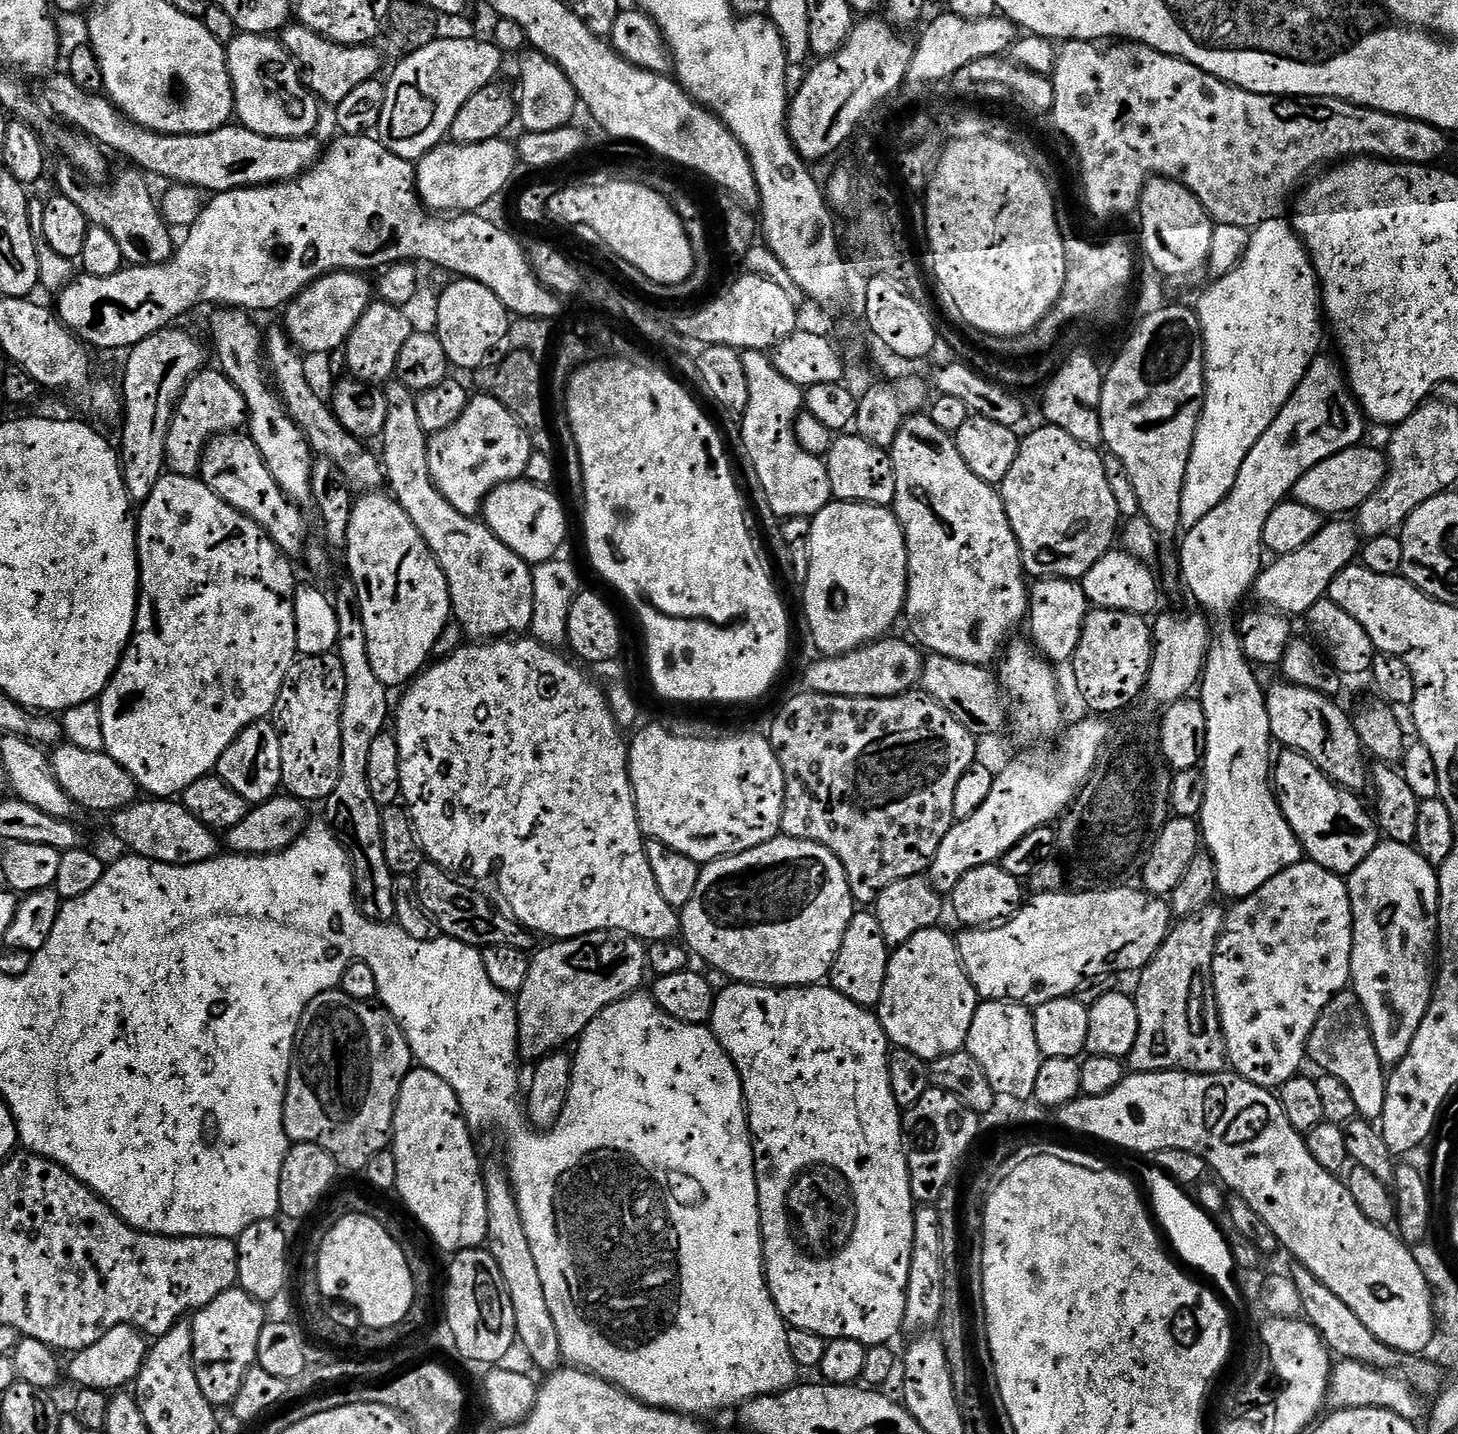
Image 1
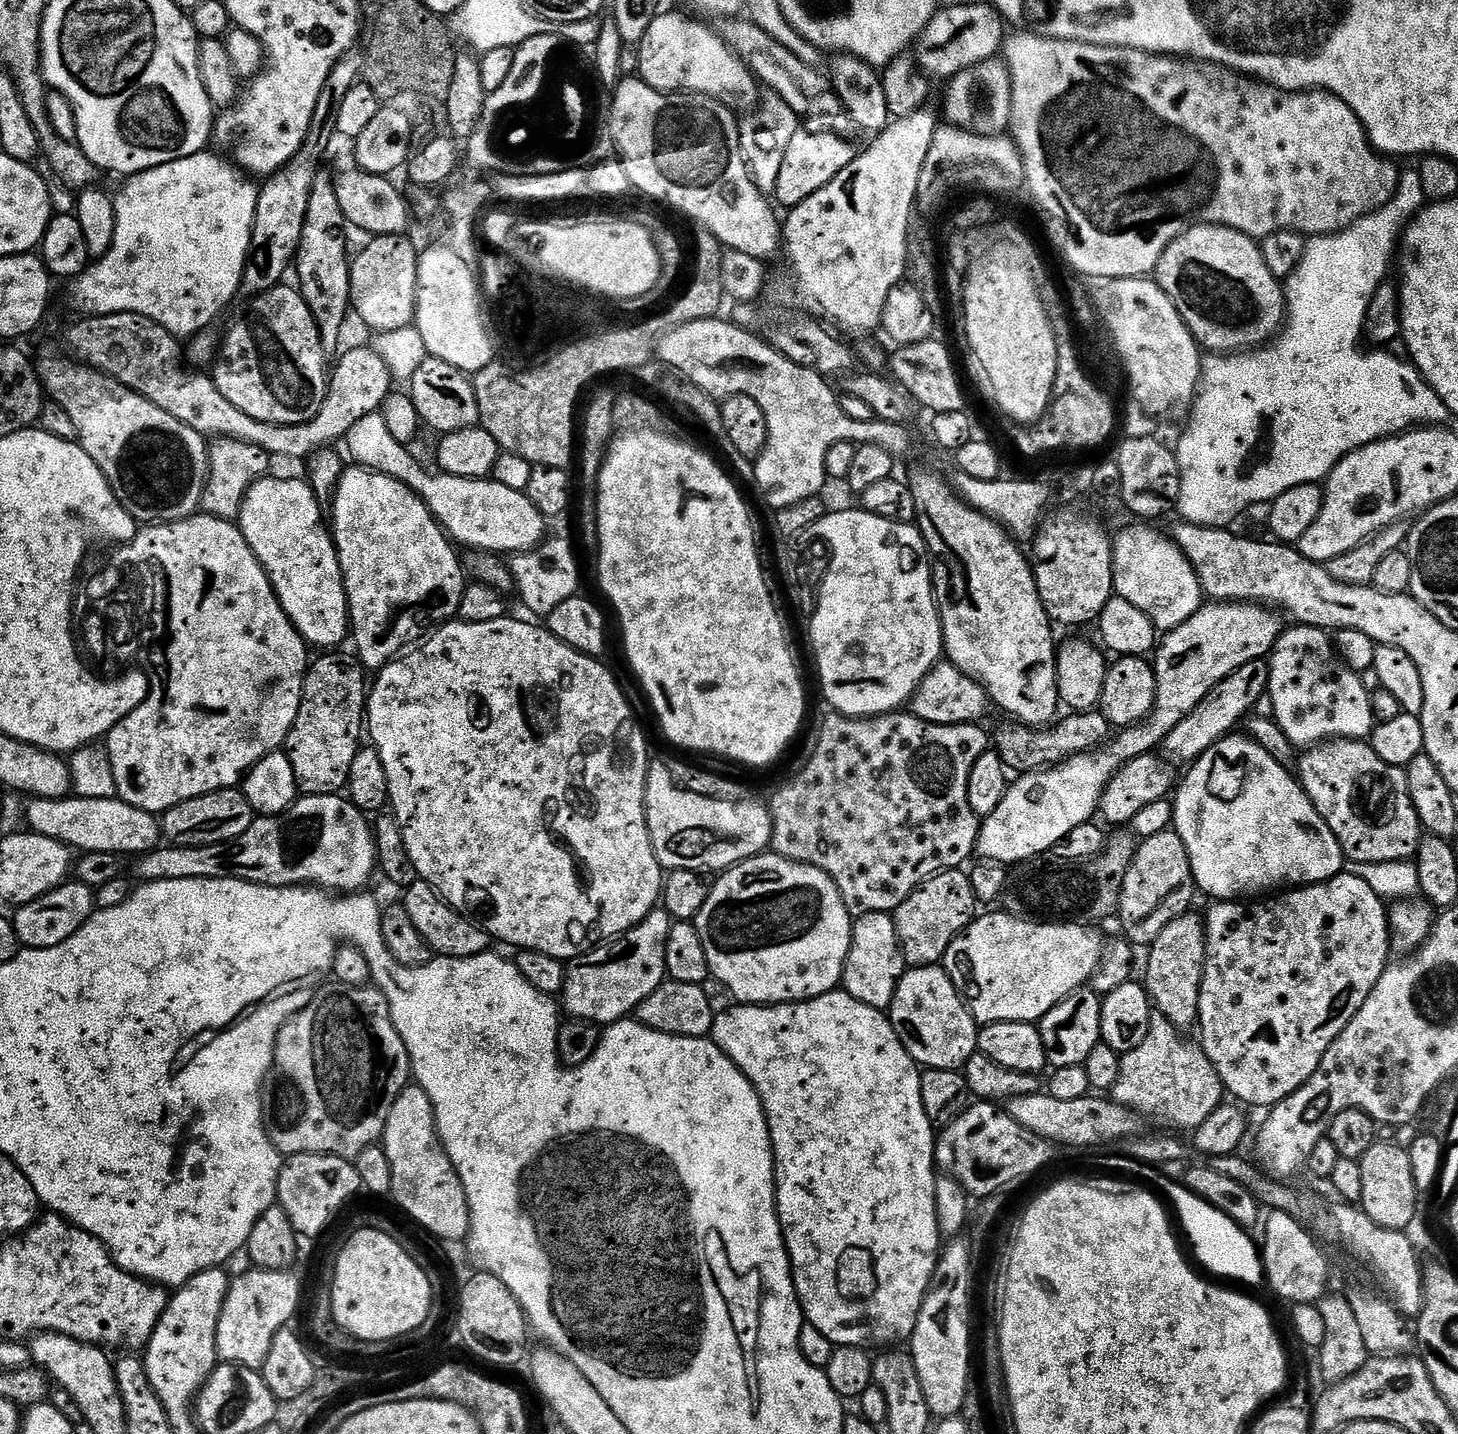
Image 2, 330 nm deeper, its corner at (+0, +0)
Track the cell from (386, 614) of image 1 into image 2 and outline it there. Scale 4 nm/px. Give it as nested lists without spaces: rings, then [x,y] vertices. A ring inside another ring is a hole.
[[[359,466],[345,467],[343,474],[340,476],[338,486],[336,487],[336,494],[330,505],[330,511],[332,511],[332,516],[330,512],[330,528],[334,533],[336,553],[340,559],[340,569],[344,575],[344,589],[348,595],[350,640],[351,643],[356,643],[356,649],[354,649],[355,655],[358,657],[360,663],[364,665],[365,669],[379,670],[383,668],[389,660],[399,657],[401,653],[409,647],[407,644],[410,643],[411,640],[417,639],[416,641],[419,641],[433,626],[439,626],[451,621],[453,617],[459,613],[462,594],[466,587],[464,568],[460,565],[459,558],[456,557],[455,550],[457,551],[457,549],[454,547],[453,541],[450,539],[448,533],[441,528],[437,520],[434,519],[431,510],[424,505],[422,497],[414,490],[410,490],[402,482],[398,482],[386,474],[371,472],[368,468],[361,468]]]

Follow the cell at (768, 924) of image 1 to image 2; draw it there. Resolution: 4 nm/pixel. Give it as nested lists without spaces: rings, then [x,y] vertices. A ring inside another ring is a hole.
[[[761,854],[751,856],[750,859],[743,860],[733,868],[721,871],[715,880],[709,887],[706,902],[694,923],[698,930],[698,938],[702,938],[702,946],[706,949],[706,962],[710,962],[710,973],[722,987],[728,988],[729,994],[734,998],[733,1001],[742,1004],[796,1004],[800,1000],[813,1000],[831,992],[843,981],[846,958],[850,954],[852,945],[854,917],[842,902],[842,894],[838,886],[825,872],[818,870],[813,864],[799,864],[797,860],[788,860],[785,856]]]

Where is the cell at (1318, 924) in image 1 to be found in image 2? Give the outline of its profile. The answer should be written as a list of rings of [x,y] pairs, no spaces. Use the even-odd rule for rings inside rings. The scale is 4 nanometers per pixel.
[[[1341,874],[1321,884],[1306,884],[1291,890],[1281,891],[1271,898],[1259,902],[1216,902],[1206,915],[1204,926],[1204,977],[1200,987],[1200,1028],[1199,1043],[1210,1058],[1214,1070],[1218,1070],[1220,1081],[1224,1083],[1227,1095],[1235,1098],[1241,1105],[1253,1104],[1256,1108],[1271,1109],[1273,1104],[1281,1104],[1290,1094],[1297,1092],[1318,1070],[1326,1050],[1346,1030],[1346,1026],[1358,1014],[1368,995],[1374,990],[1378,978],[1382,978],[1384,969],[1389,967],[1390,933],[1388,913],[1385,901],[1381,900],[1362,878],[1351,874]]]

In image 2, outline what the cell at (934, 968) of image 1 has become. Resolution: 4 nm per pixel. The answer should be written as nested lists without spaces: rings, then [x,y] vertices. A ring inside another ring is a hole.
[[[943,967],[908,968],[892,999],[890,1019],[902,1046],[924,1068],[959,1072],[978,1050],[978,1025]]]

